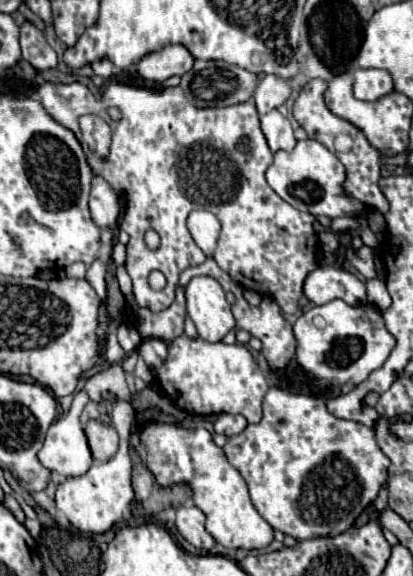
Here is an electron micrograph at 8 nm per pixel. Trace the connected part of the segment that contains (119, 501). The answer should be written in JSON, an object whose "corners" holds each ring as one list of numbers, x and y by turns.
{"corners":[[116,401,112,409,112,423,116,431,120,431,120,449,118,453,106,461,92,465,86,475,80,477,68,477,64,483,56,487,56,507,68,517,70,525,84,533,106,533,112,529,112,525,120,523,124,519,124,511,130,507,134,499,132,489,132,461,128,455,128,433,130,425,134,421,134,407,128,401]]}

